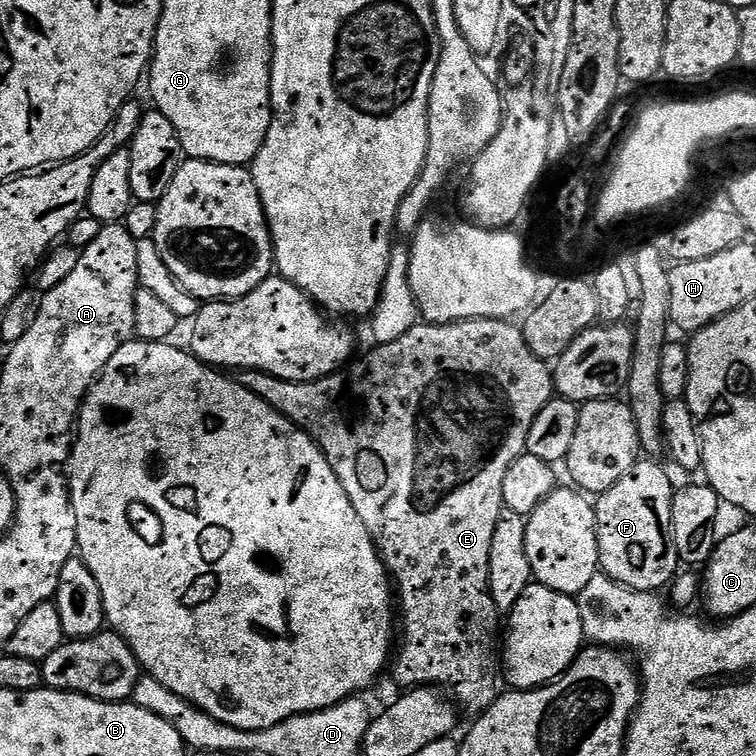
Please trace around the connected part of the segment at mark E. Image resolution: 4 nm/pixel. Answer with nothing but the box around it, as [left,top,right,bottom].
[238,320,554,714]

